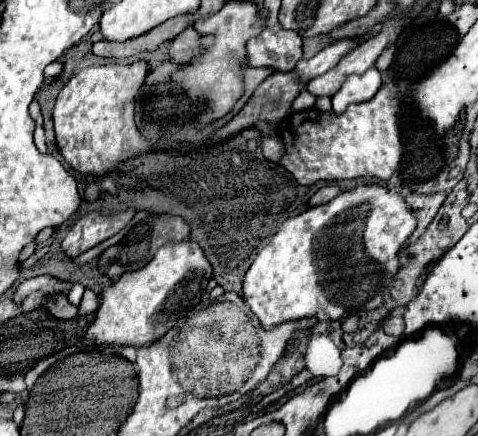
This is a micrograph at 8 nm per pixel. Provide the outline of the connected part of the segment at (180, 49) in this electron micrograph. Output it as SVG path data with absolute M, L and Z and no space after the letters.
M189 26L189 28L185 28L185 32L175 36L173 42L169 44L169 60L177 62L177 64L187 62L197 52L201 52L205 46L209 46L211 42L213 42L213 36L197 36L195 28Z

